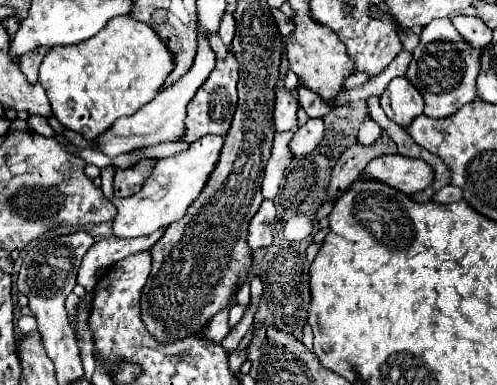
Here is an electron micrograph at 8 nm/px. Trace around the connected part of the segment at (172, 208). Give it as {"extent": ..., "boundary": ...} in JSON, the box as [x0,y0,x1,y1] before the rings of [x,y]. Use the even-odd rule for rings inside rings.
{"extent":[101,136,223,238],"boundary":[[[205,136],[197,142],[193,142],[187,152],[159,160],[157,166],[153,168],[151,176],[145,180],[141,192],[137,192],[129,198],[115,198],[113,196],[113,166],[109,165],[101,169],[101,190],[104,196],[117,208],[117,216],[113,220],[113,236],[115,238],[139,238],[139,236],[153,234],[155,230],[163,230],[171,222],[181,220],[185,216],[189,204],[203,190],[205,180],[209,178],[209,172],[213,170],[213,164],[217,162],[221,144],[223,144],[221,136]]]}

